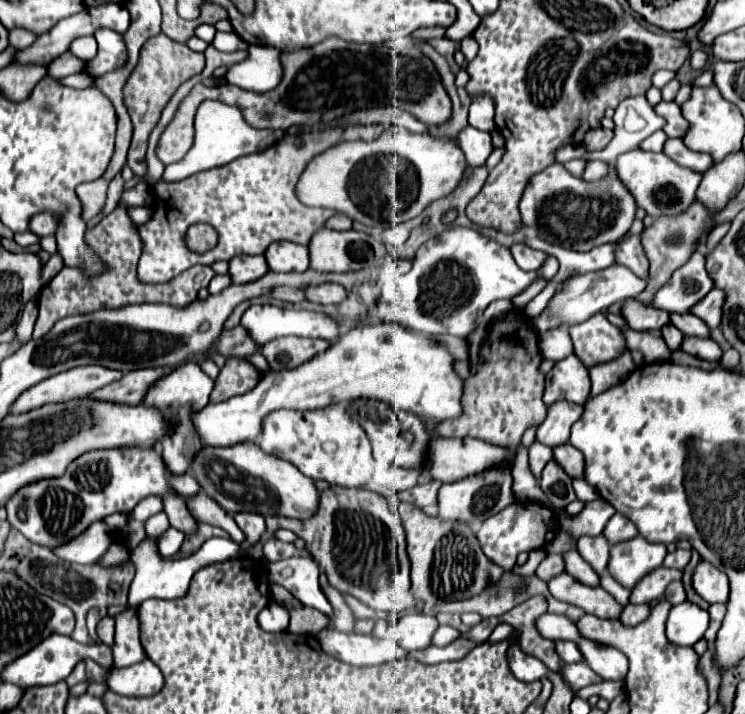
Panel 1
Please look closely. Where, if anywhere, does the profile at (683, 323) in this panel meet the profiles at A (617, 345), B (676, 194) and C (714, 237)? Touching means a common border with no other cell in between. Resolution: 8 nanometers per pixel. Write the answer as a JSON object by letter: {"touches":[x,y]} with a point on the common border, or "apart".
{"A":"apart","B":"apart","C":"apart"}

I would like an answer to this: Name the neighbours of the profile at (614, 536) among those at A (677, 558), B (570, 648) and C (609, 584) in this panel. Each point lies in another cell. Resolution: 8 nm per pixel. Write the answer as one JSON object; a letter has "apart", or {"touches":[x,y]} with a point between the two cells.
{"A":"apart","B":"apart","C":"apart"}

